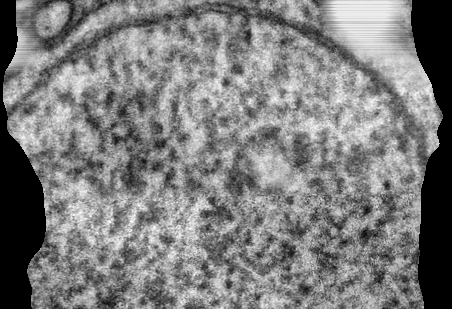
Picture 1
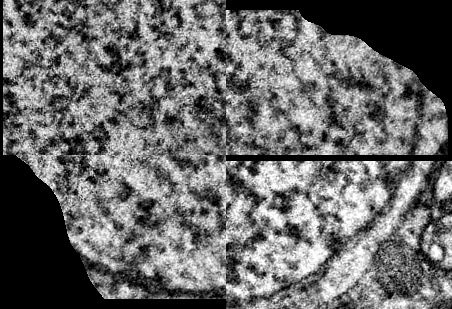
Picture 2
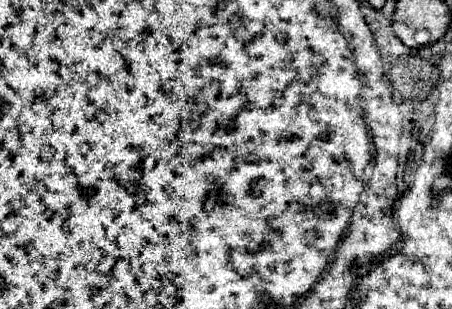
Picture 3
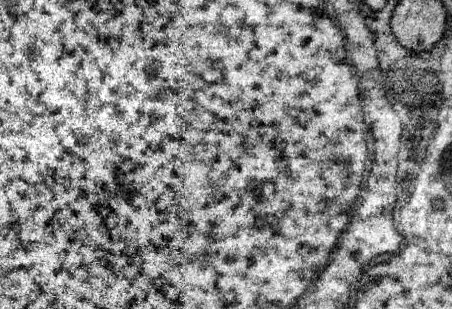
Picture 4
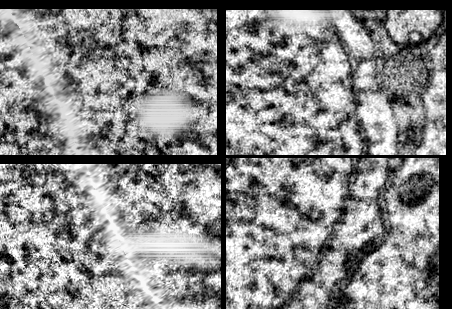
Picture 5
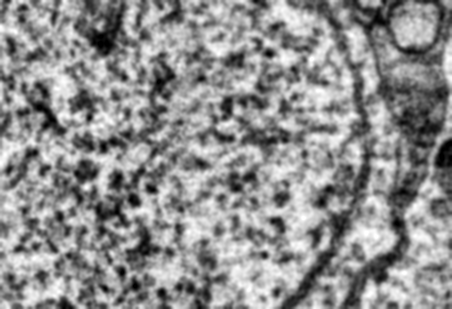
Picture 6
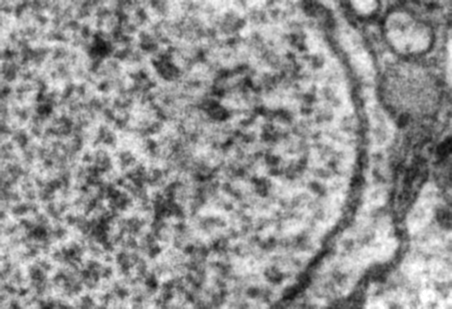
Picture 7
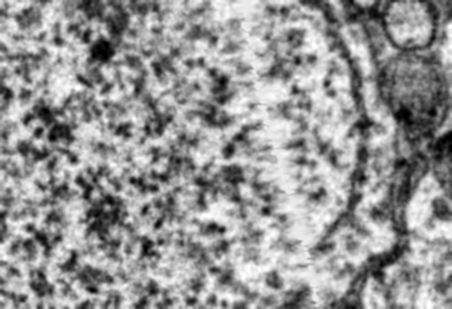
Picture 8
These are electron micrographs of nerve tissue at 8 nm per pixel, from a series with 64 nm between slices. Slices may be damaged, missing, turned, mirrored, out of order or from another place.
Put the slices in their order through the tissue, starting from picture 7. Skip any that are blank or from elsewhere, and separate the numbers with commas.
7, 8, 6, 4, 3, 2, 5, 1

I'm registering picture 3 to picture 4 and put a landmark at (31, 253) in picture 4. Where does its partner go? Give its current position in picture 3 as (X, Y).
(31, 253)

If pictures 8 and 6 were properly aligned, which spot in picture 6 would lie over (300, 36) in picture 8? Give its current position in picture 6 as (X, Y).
(301, 41)

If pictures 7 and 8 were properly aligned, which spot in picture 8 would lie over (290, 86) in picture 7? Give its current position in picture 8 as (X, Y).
(289, 81)

